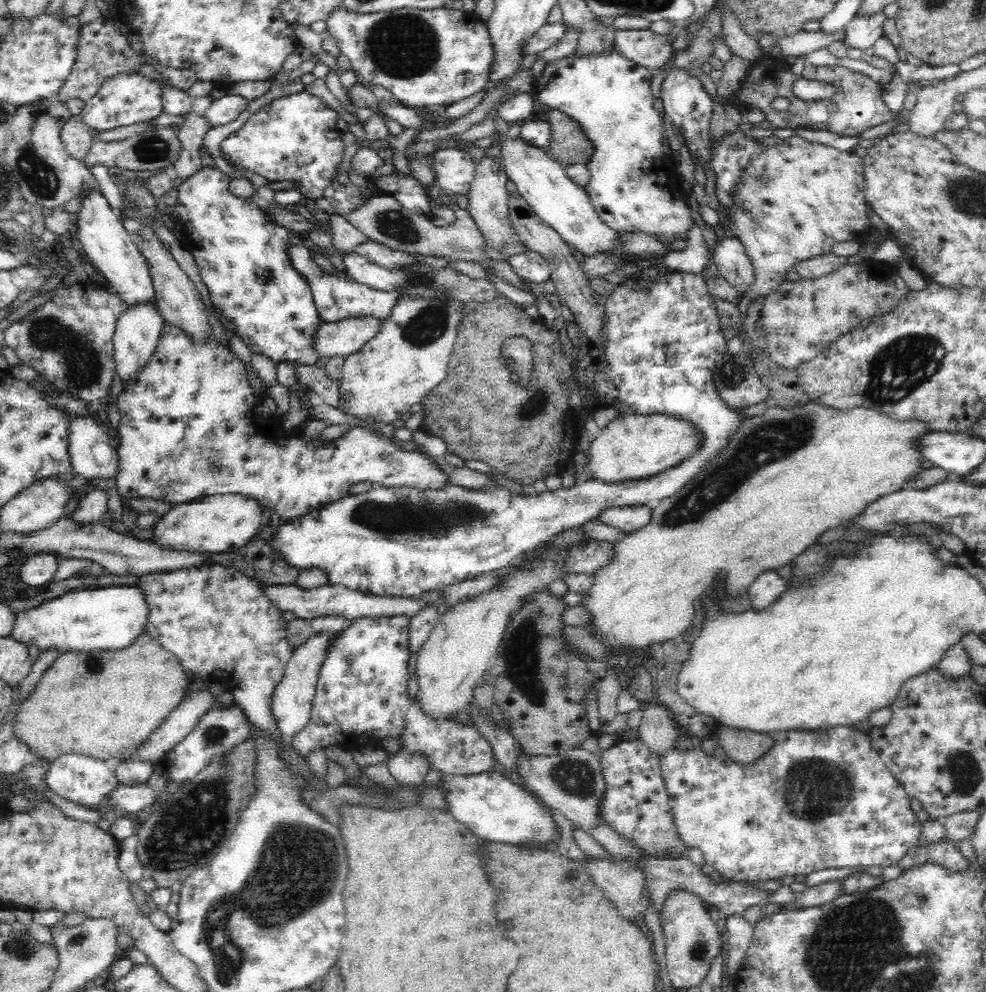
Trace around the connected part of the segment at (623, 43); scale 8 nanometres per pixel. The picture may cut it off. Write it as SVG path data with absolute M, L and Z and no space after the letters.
M614 30L614 34L615 45L627 59L653 72L672 56L673 48L667 35L650 30Z

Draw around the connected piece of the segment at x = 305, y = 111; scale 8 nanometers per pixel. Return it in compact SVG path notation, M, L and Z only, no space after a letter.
M306 90L273 100L236 131L230 133L220 148L230 166L260 174L274 186L294 182L308 203L323 197L324 189L336 181L344 154L344 141L337 129L338 112Z

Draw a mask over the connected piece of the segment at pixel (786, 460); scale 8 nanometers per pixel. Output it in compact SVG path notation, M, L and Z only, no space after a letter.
M808 401L802 406L786 407L770 404L766 412L760 415L745 417L739 420L733 433L729 434L727 443L720 449L678 492L664 498L653 505L651 519L648 524L628 535L623 536L614 544L616 558L610 562L608 568L596 572L596 584L588 590L590 596L582 606L591 614L593 634L595 638L606 643L612 654L618 645L628 645L628 648L648 647L653 642L670 640L682 634L695 618L694 600L702 598L712 590L717 576L726 576L724 592L726 596L735 597L738 593L748 592L749 586L757 576L766 570L776 570L791 563L799 554L814 544L818 538L828 529L834 528L855 517L862 509L870 506L879 497L886 496L898 489L907 487L907 483L915 477L916 473L928 464L926 457L922 455L922 436L932 434L934 429L926 421L920 419L904 419L890 415L877 408L854 407L851 409L839 409L826 407L814 401Z

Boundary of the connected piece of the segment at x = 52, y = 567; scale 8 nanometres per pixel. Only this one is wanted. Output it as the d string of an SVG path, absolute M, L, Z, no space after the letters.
M35 553L21 565L21 581L30 587L39 588L54 578L58 568L56 553Z

